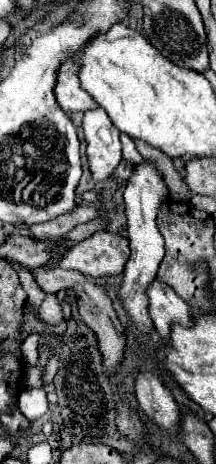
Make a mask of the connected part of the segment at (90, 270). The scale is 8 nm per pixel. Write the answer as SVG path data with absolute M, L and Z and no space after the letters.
M96 232L88 238L84 238L82 242L72 244L70 248L66 246L66 236L62 238L40 238L42 242L48 242L50 248L50 262L54 262L60 268L68 268L68 270L78 270L84 276L106 276L106 274L120 274L124 270L124 264L130 258L130 248L128 248L128 240L122 238L120 234L112 234L112 232Z

